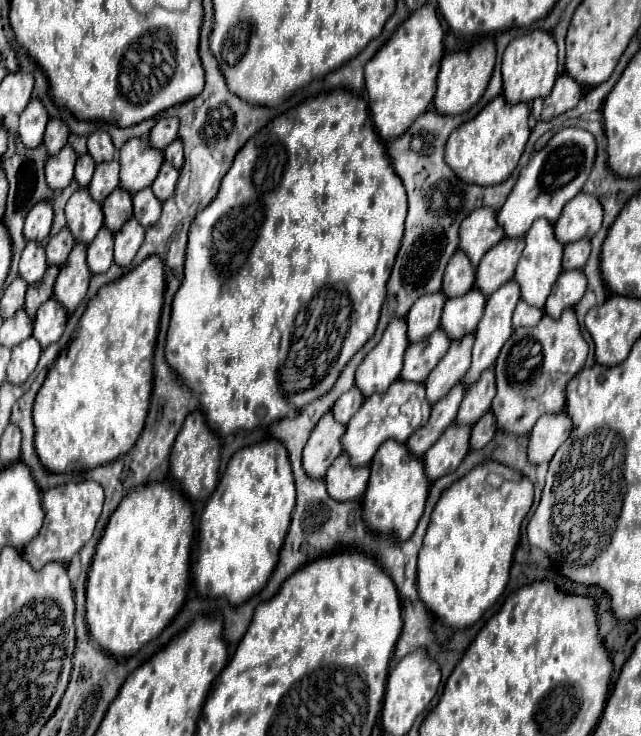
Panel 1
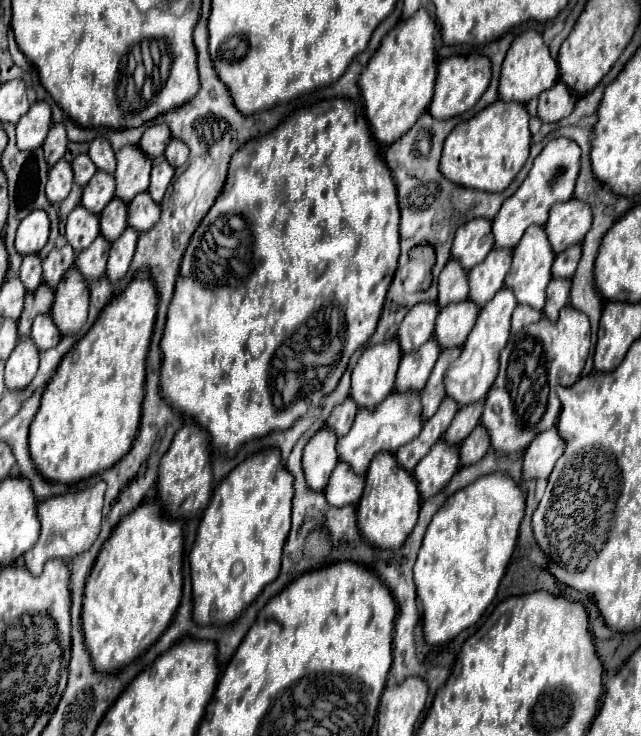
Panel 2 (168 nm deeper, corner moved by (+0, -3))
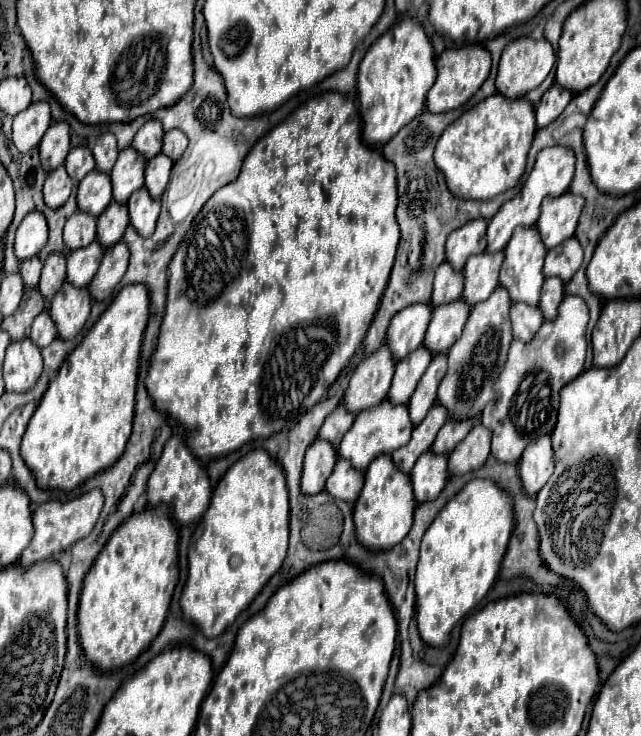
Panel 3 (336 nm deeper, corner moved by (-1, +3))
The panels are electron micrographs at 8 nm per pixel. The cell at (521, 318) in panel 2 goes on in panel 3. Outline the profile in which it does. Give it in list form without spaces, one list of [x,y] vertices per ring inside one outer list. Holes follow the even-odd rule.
[[[513,304],[511,306],[511,328],[513,328],[513,338],[519,338],[523,342],[529,342],[537,330],[541,328],[543,318],[541,310],[529,304]]]

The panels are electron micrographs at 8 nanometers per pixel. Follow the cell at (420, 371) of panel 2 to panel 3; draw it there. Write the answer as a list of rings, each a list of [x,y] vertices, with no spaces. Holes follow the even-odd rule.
[[[421,346],[413,354],[409,354],[409,358],[403,358],[401,362],[397,362],[393,384],[391,384],[391,390],[387,394],[387,400],[393,402],[395,406],[407,404],[411,394],[417,388],[417,382],[421,380],[423,372],[427,370],[431,358],[433,358],[431,352],[425,346]]]

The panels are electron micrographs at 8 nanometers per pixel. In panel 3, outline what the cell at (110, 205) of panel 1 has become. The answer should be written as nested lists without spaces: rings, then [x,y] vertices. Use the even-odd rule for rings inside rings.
[[[111,202],[103,214],[97,218],[97,240],[103,248],[117,244],[129,224],[129,212],[125,204]]]

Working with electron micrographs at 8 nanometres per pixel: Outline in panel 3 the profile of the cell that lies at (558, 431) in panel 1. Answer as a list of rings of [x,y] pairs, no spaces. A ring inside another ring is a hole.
[[[539,438],[537,442],[531,442],[521,460],[519,460],[519,474],[523,482],[523,490],[527,496],[535,496],[543,484],[551,478],[553,474],[553,450],[551,450],[551,438]]]

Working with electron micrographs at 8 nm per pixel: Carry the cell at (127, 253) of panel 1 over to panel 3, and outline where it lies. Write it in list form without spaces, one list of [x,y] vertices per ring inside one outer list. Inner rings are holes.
[[[121,240],[103,254],[101,266],[89,284],[91,298],[93,300],[109,298],[113,294],[115,286],[121,282],[121,278],[127,270],[127,264],[129,264],[129,248]]]

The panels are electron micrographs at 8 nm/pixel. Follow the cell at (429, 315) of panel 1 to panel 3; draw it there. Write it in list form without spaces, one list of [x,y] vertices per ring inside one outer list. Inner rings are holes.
[[[411,304],[399,310],[387,328],[387,340],[393,360],[399,362],[413,350],[417,350],[423,342],[431,320],[431,306],[429,304]]]

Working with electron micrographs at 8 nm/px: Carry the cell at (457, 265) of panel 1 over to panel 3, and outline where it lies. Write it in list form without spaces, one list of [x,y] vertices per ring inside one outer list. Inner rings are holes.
[[[443,262],[435,272],[431,304],[441,306],[461,298],[461,272],[455,272],[447,262]]]

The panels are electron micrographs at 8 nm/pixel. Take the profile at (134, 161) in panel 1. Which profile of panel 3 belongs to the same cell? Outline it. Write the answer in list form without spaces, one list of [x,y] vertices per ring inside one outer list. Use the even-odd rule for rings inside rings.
[[[125,148],[119,152],[119,158],[111,170],[111,184],[113,184],[113,200],[127,202],[129,196],[139,190],[145,182],[145,164],[147,160],[137,154],[133,148]]]

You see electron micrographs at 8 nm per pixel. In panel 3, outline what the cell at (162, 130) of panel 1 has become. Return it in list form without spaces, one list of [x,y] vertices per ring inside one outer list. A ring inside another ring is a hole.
[[[147,120],[135,134],[133,138],[133,148],[143,154],[147,160],[157,156],[161,152],[161,138],[165,130],[159,120]]]

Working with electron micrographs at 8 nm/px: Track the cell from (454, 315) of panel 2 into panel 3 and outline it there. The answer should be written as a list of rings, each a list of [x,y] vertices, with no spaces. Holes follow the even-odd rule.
[[[461,300],[433,308],[433,318],[429,322],[429,330],[425,332],[423,346],[429,348],[433,356],[447,352],[449,346],[453,346],[453,342],[461,336],[461,330],[469,318],[469,310],[471,308]]]

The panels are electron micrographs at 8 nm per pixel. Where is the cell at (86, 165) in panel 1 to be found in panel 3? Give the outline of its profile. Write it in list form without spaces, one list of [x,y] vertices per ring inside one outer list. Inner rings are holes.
[[[87,146],[71,148],[65,168],[67,168],[67,174],[79,182],[83,176],[87,176],[91,170],[95,170],[95,160],[93,160],[91,150]]]

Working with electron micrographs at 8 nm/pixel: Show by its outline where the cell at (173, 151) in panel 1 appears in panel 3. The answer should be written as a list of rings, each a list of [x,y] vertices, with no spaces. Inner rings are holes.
[[[181,130],[165,132],[165,136],[163,136],[163,150],[161,150],[165,156],[169,156],[171,160],[177,160],[177,158],[183,156],[185,148],[187,148],[187,138],[185,138],[185,134]]]

